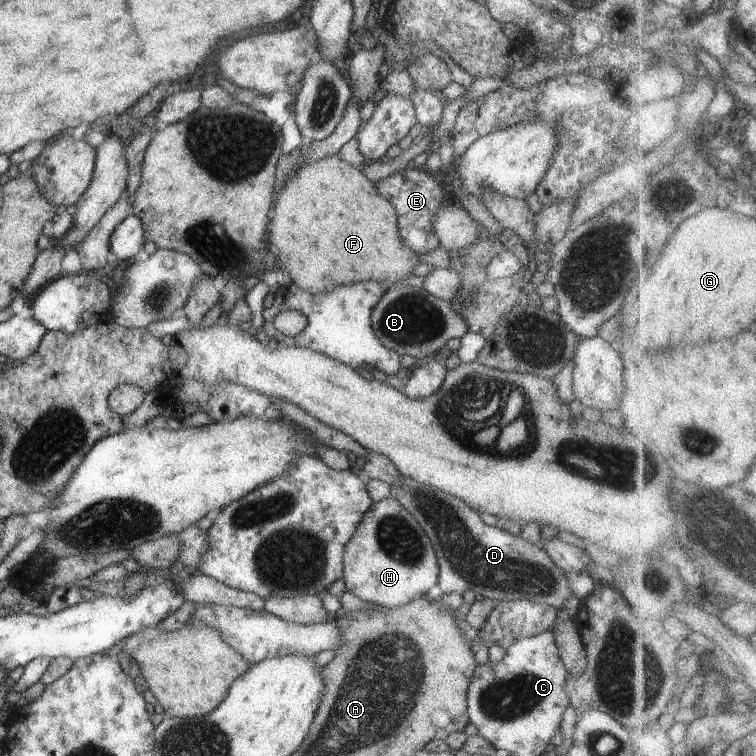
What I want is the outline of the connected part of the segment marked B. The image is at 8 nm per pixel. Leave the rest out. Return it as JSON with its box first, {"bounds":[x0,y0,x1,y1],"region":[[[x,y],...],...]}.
{"bounds":[371,284,469,359],"region":[[[389,284],[382,300],[371,313],[372,330],[375,336],[389,350],[400,355],[424,359],[434,352],[439,353],[453,338],[461,338],[469,327],[458,312],[447,301],[431,296],[423,288],[410,286],[393,287]]]}

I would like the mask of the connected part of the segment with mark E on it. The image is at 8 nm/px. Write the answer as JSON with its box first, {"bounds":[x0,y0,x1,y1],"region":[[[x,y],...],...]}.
{"bounds":[376,165,449,255],"region":[[[410,165],[402,172],[396,172],[384,180],[380,180],[376,183],[376,190],[386,197],[396,210],[398,232],[403,244],[406,244],[410,250],[418,255],[426,254],[426,252],[438,248],[439,240],[434,232],[432,220],[434,220],[442,200],[447,200],[449,197],[444,194],[444,188],[436,182],[432,173],[423,167],[415,168]]]}

